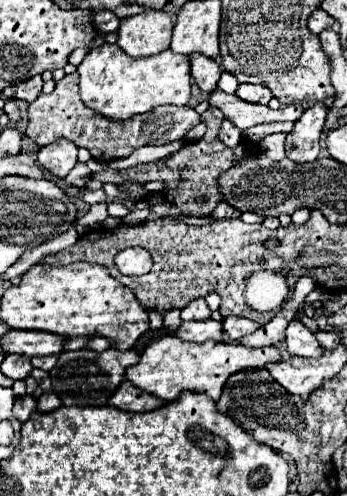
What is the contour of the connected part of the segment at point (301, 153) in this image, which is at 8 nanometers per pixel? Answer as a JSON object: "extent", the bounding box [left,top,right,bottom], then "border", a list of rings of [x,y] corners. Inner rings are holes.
{"extent":[285,103,327,163],"border":[[[317,103],[315,107],[309,107],[299,121],[295,123],[293,131],[285,139],[285,153],[291,161],[303,163],[303,161],[315,161],[319,155],[319,139],[325,125],[327,109],[325,105]]]}

